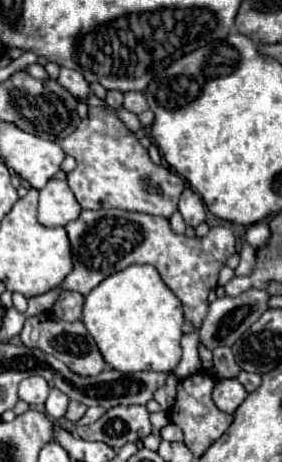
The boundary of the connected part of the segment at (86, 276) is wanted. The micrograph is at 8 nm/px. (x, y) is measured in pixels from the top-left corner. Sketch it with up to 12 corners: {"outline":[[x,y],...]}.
{"outline":[[82,210],[66,226],[86,296],[126,266],[150,264],[196,328],[236,252],[230,228],[204,238],[164,216]]}

